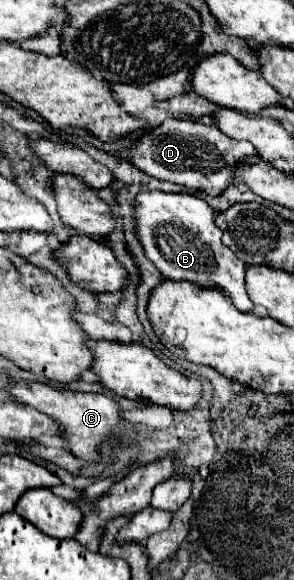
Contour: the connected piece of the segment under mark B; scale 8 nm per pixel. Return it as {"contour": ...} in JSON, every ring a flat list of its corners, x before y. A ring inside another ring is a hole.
{"contour":[[146,191,136,195,136,231,146,257,172,281,190,281,204,289,226,293,238,311,256,313,246,293,246,265,222,243,222,229,214,223,214,211,196,195]]}

